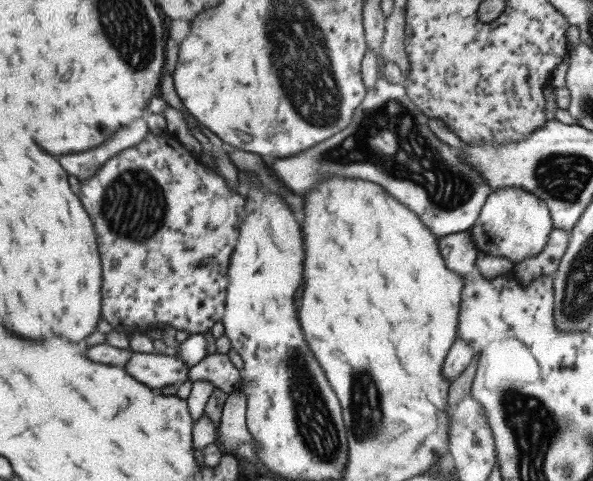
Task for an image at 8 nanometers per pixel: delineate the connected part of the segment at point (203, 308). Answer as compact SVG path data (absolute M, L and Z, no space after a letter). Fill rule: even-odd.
M148 132L133 146L121 149L119 154L107 159L93 176L80 180L79 202L83 204L83 210L87 212L89 220L93 225L95 242L98 250L101 267L101 288L100 288L100 318L108 322L114 329L118 326L123 328L143 328L142 331L149 331L152 328L165 328L171 326L175 330L185 330L192 334L204 334L220 320L225 308L225 287L227 282L227 265L234 247L237 231L240 227L242 216L246 213L246 196L235 193L225 187L225 182L216 171L207 169L198 161L197 157L187 149L183 150L177 146L177 142L171 145L166 143L165 138Z

